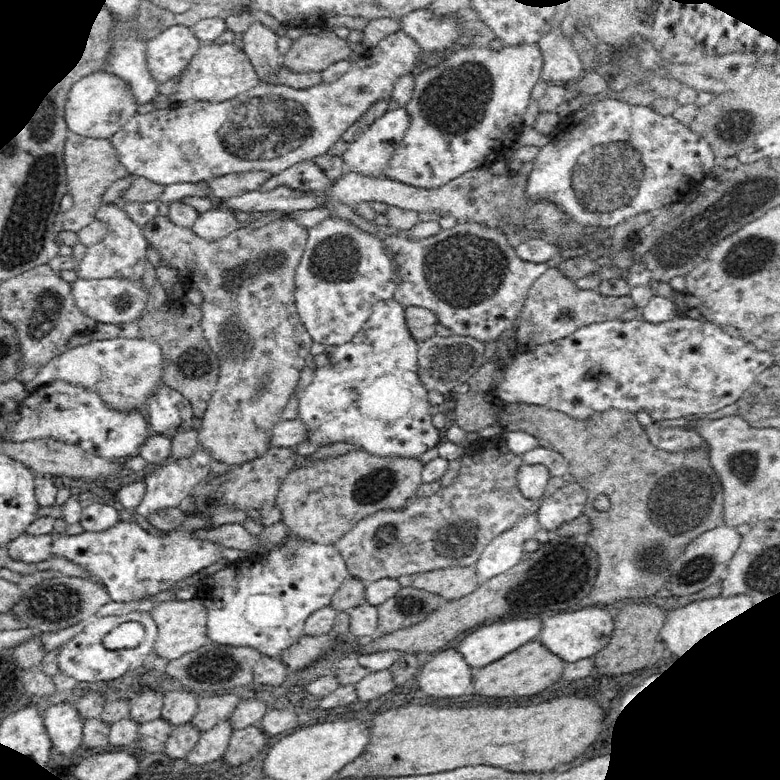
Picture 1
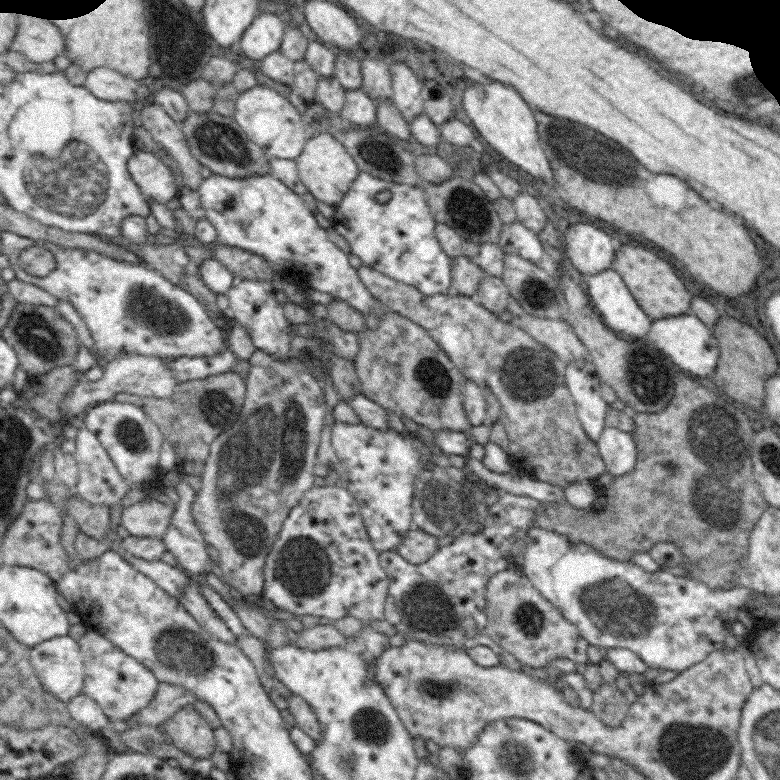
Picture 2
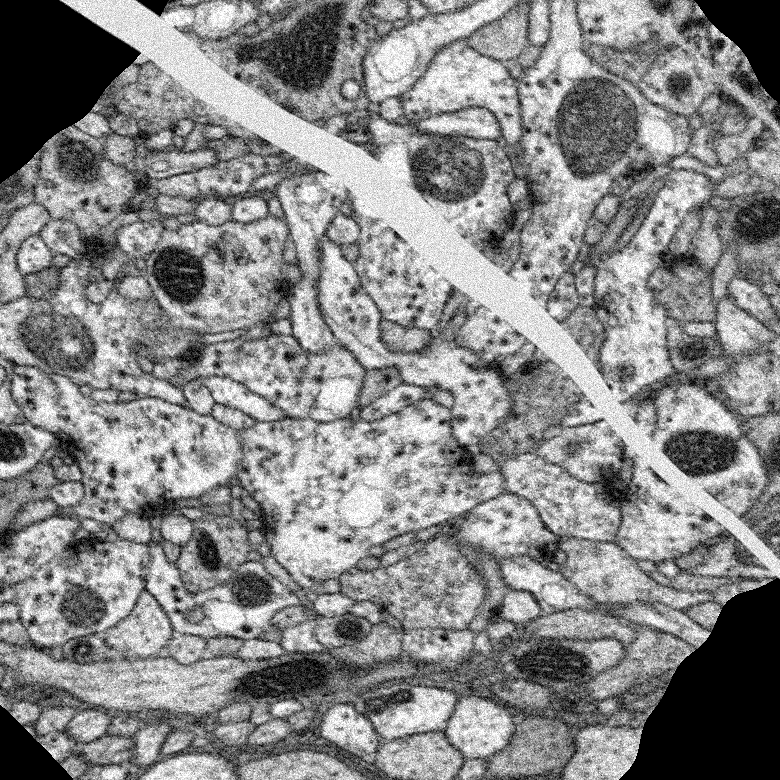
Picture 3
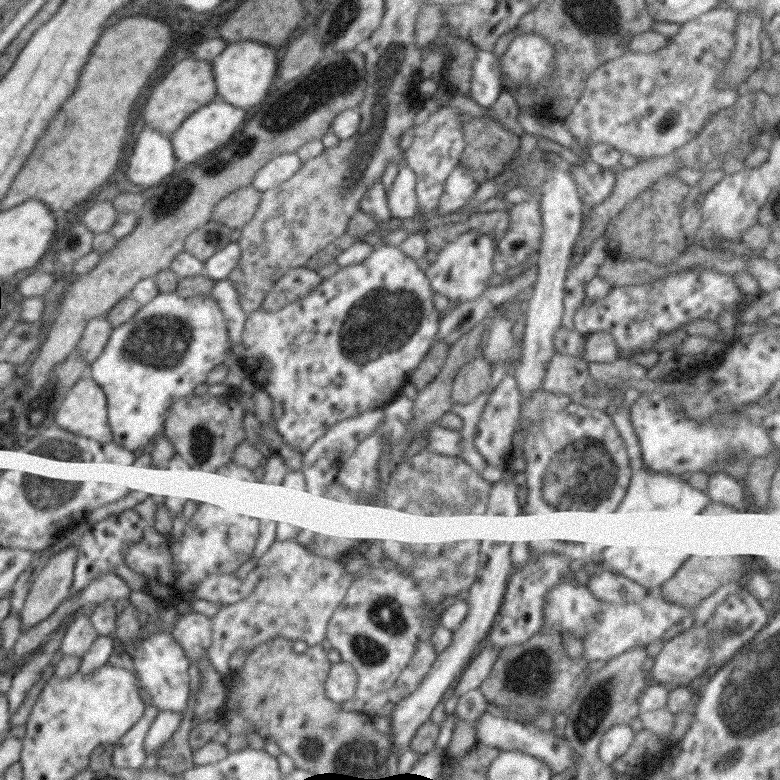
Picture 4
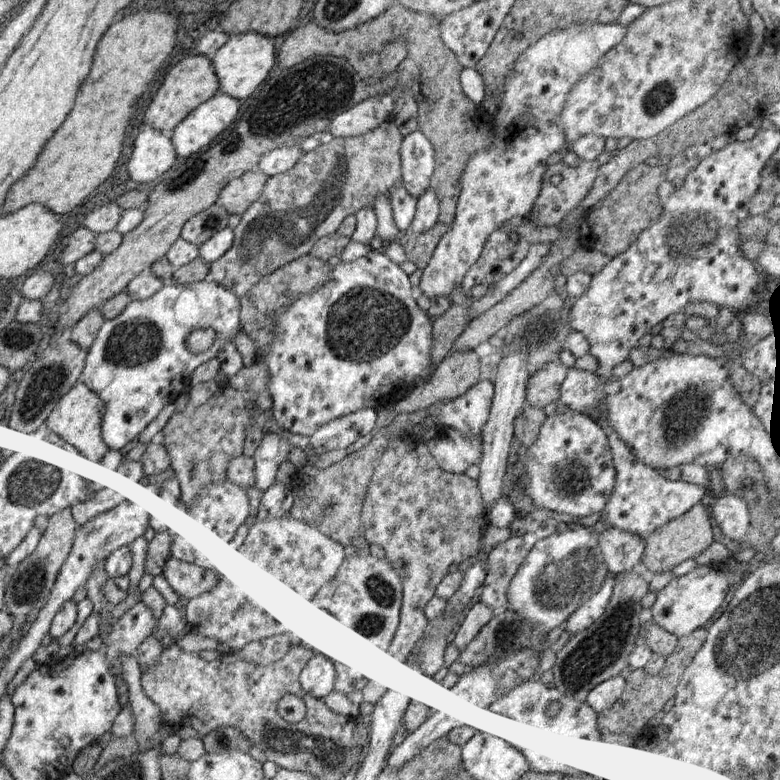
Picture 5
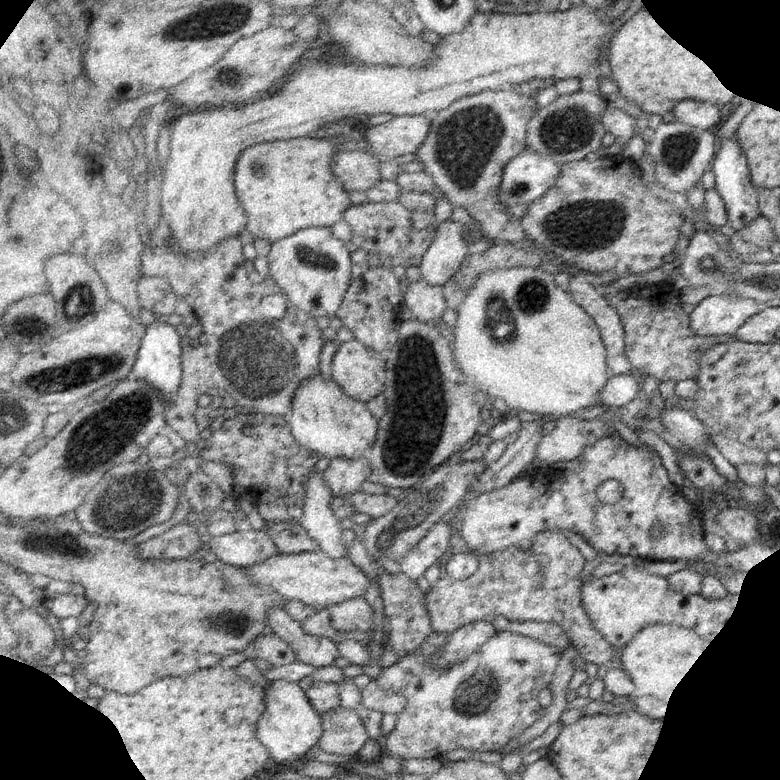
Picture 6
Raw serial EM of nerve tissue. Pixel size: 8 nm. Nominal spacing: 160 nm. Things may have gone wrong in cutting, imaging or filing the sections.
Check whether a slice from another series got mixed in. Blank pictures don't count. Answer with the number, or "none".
6

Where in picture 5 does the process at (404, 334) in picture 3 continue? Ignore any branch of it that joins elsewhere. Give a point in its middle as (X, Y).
(452, 375)

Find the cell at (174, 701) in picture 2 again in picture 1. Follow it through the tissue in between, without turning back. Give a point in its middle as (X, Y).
(258, 45)

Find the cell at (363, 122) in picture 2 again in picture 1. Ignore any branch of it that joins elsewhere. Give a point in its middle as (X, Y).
(179, 707)

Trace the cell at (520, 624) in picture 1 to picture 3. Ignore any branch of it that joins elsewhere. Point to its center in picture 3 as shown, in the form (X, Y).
(394, 711)

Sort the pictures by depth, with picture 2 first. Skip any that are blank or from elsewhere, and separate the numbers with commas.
2, 1, 5, 4, 3

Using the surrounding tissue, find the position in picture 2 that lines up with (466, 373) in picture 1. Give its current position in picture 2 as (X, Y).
(471, 519)

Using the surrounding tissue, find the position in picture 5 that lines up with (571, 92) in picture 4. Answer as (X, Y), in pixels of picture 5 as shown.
(553, 93)

